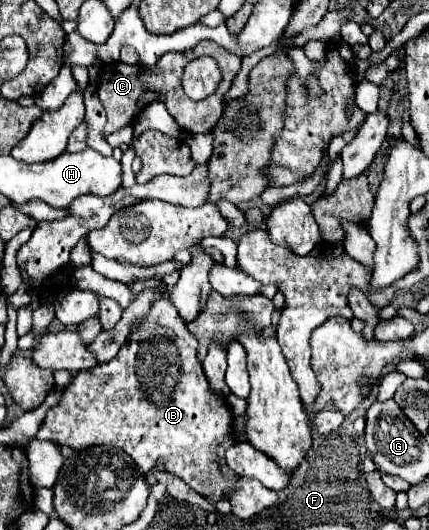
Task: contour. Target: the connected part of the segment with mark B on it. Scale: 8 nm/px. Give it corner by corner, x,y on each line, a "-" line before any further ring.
136,280
128,288
132,300
144,290
156,292
148,314
130,328
116,358
96,366
96,370
78,372
62,400
48,410
36,438
70,450
94,444
114,446
132,456
142,472
148,472
162,458
170,474
180,476
204,498
228,498
238,482
238,476
224,462
224,452
234,444
230,438
232,412
224,400
210,394
196,358
198,342
174,310
162,280

